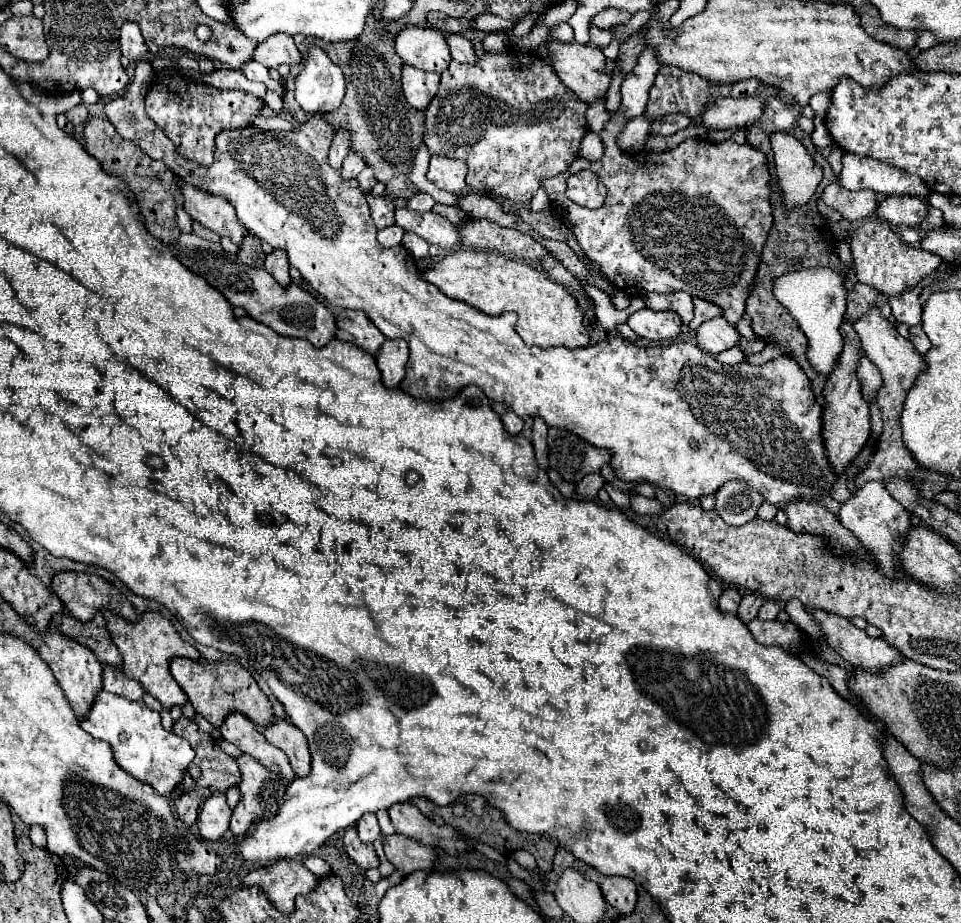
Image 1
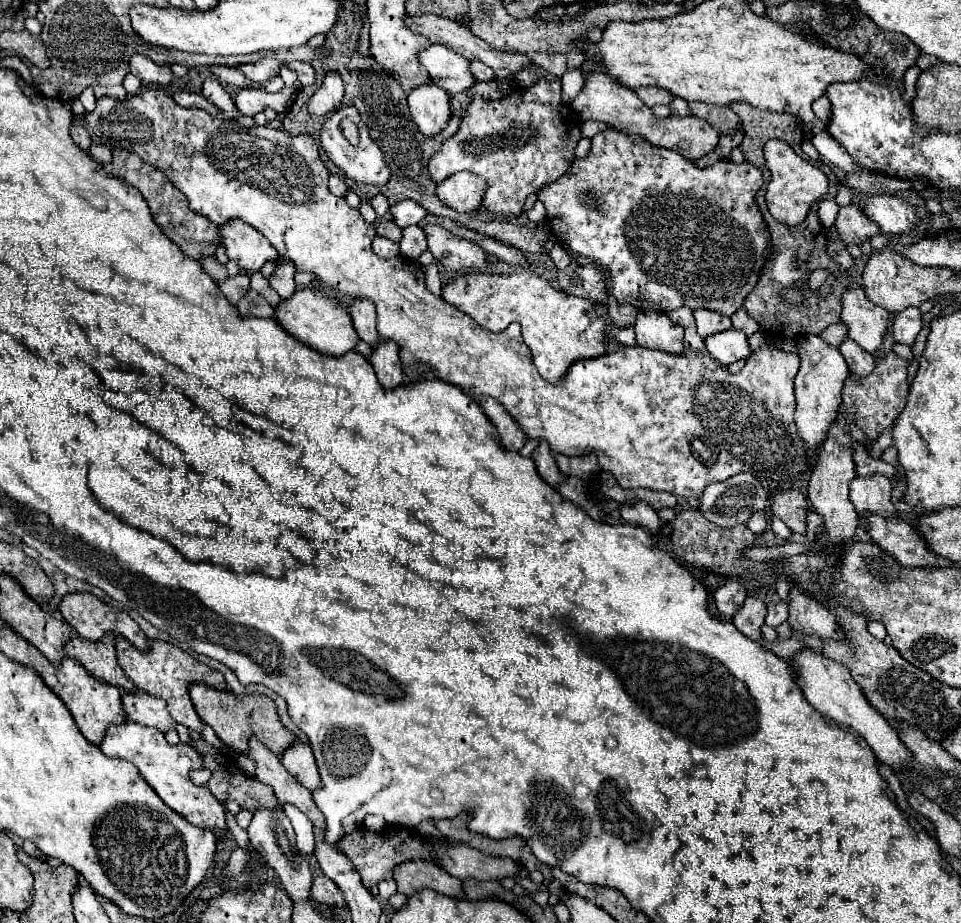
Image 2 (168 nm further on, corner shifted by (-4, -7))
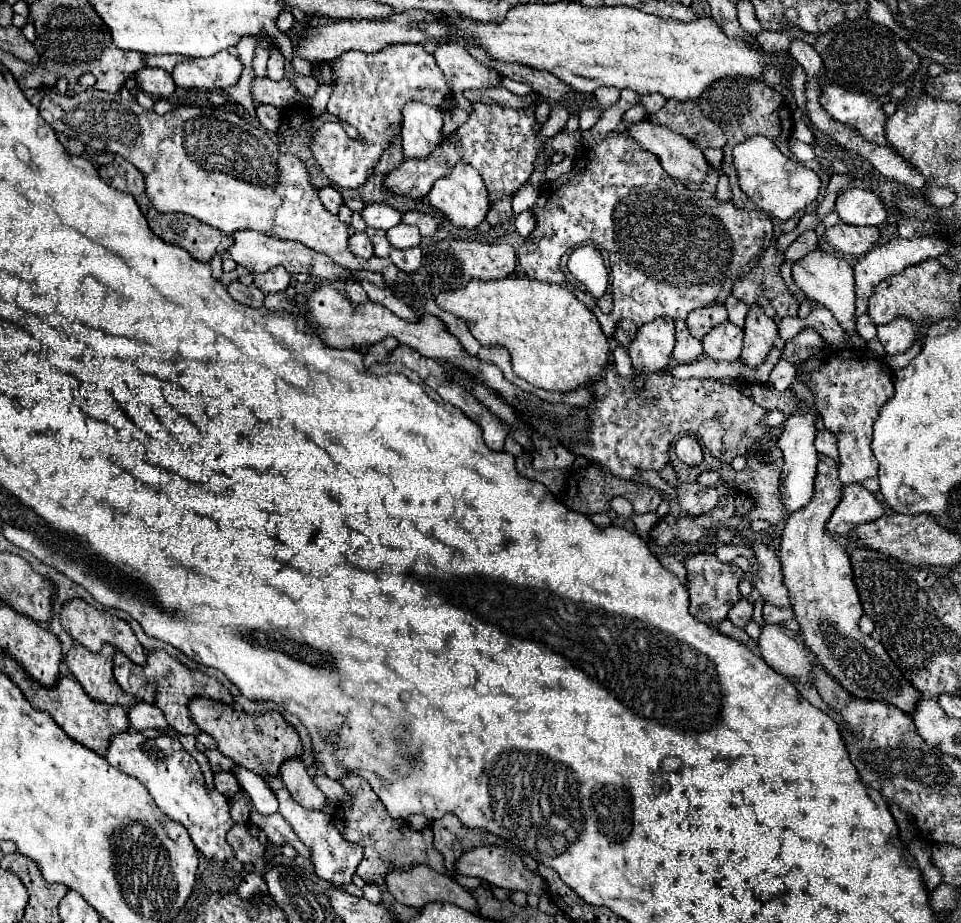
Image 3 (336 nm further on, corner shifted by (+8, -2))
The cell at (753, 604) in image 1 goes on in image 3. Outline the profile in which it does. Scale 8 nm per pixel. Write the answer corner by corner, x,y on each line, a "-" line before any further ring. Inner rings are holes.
740,599
740,601
728,611
728,619
730,619
736,627
744,629
746,623
752,619
752,603
746,601
746,599

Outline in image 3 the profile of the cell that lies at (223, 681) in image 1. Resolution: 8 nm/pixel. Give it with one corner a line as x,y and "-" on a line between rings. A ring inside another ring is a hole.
194,697
188,703
188,711
192,721
210,737
216,739
220,753
230,757
234,763
262,775
278,775
280,765
294,757
302,755
300,739
294,727
290,727
278,711
264,711
264,713
246,713
238,705
226,705
220,701
212,701
206,697

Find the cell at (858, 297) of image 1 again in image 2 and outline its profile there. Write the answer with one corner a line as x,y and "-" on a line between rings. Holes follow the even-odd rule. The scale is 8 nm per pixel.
842,322
832,324
832,326
830,326
830,328
826,328
820,336
822,336
822,340
824,340
824,342
828,342
830,346
838,348
838,346
840,346
840,342
844,340
844,336
846,336
846,324
842,324

